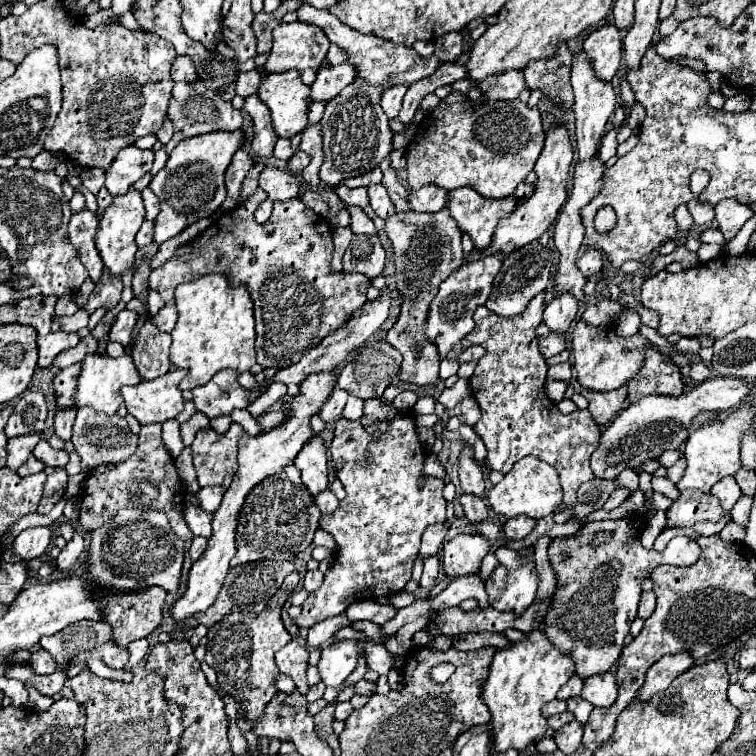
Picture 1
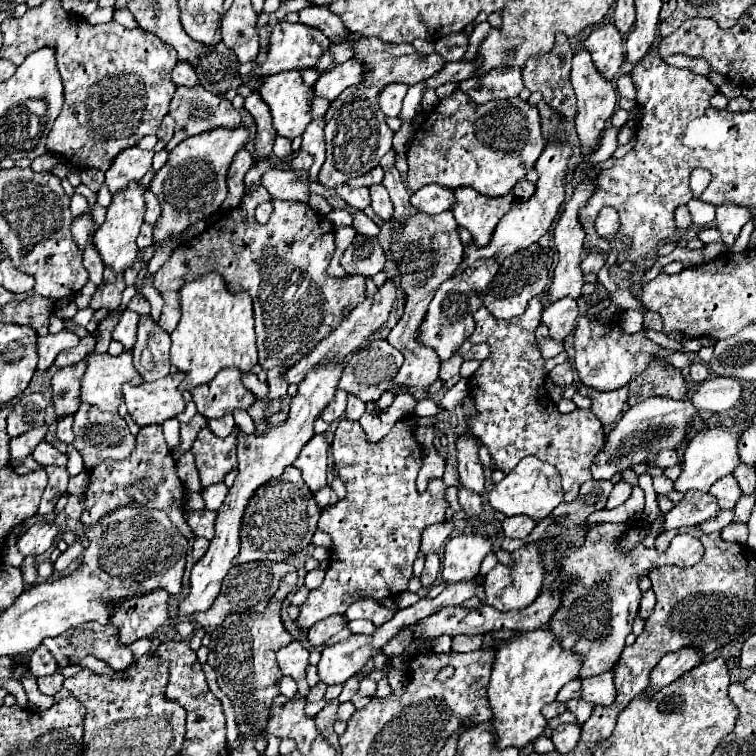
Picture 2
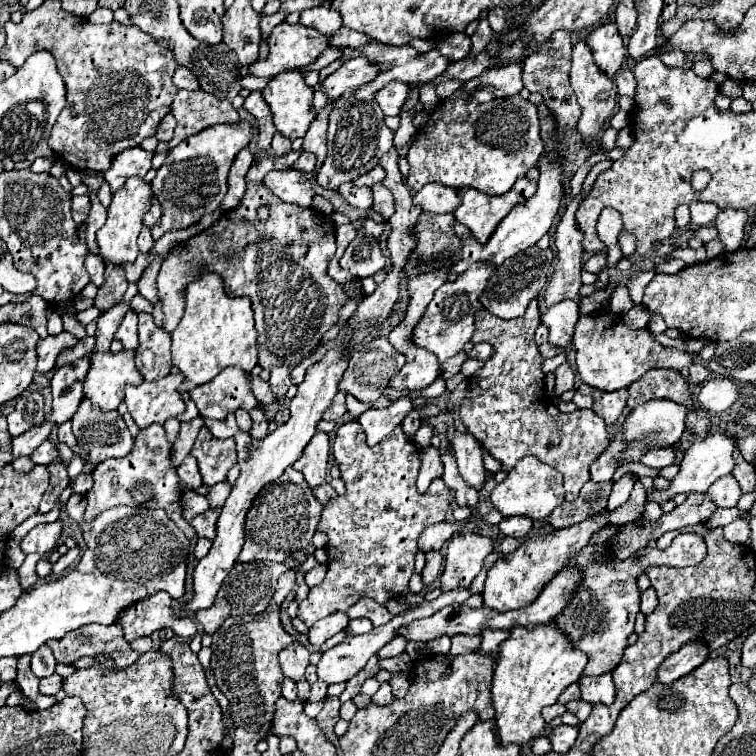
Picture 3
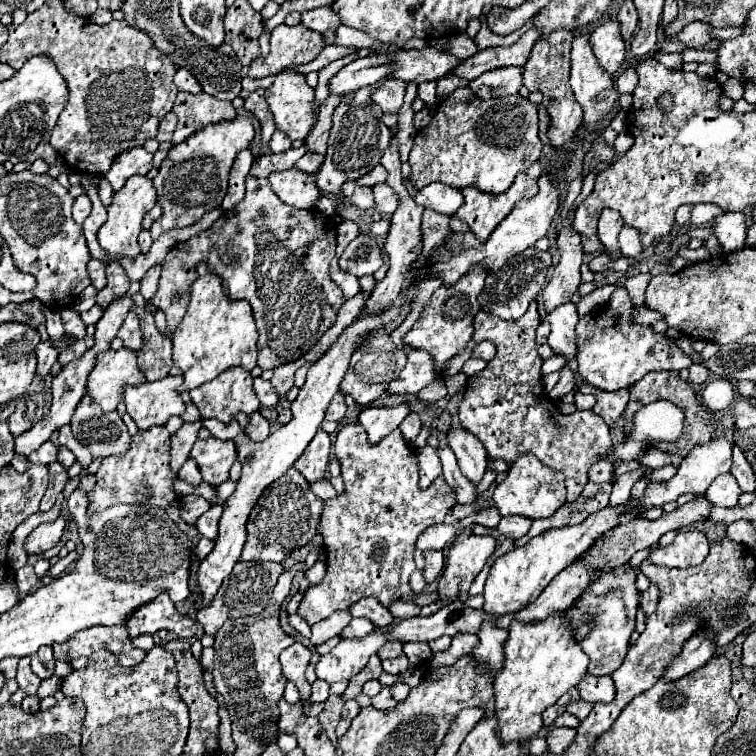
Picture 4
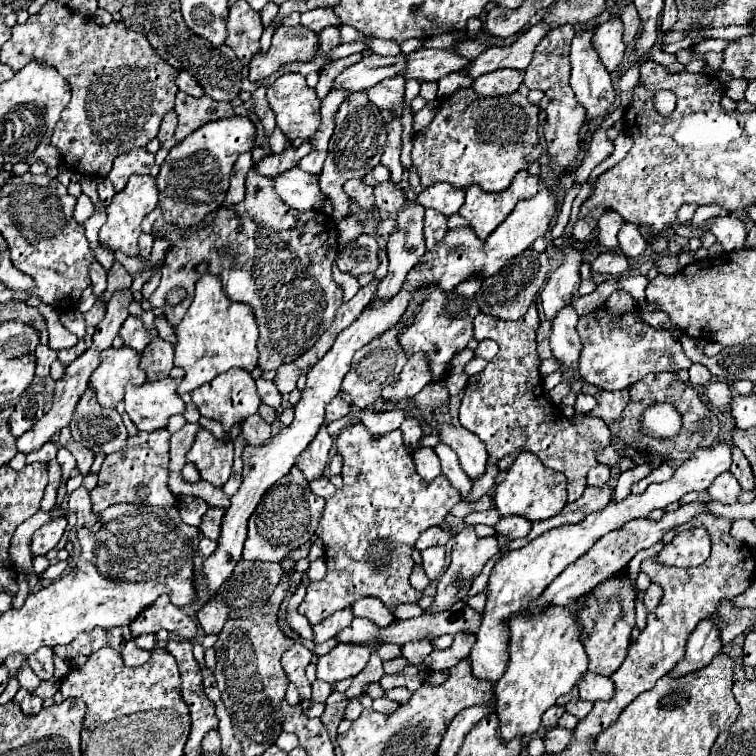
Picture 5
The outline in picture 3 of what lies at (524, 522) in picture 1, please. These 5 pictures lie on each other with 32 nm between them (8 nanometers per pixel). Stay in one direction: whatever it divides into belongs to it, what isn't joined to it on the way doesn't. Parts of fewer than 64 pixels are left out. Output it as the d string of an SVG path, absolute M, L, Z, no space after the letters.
M510 516L510 518L504 518L498 526L500 526L500 532L504 536L512 536L512 538L520 540L520 538L524 538L524 536L530 534L534 522L528 520L526 516Z

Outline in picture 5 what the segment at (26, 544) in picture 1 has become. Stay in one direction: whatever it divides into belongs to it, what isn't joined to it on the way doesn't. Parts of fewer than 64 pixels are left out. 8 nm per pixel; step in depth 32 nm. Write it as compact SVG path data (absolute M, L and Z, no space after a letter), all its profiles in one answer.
M58 516L58 518L42 524L34 532L34 536L32 536L32 542L30 542L32 554L34 556L40 556L40 554L46 554L48 550L52 550L60 542L60 538L62 538L62 534L66 530L66 524L68 522L66 522L64 516Z

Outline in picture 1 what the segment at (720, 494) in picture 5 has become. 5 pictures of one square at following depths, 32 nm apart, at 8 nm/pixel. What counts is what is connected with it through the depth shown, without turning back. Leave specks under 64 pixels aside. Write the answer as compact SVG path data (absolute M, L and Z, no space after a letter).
M726 476L720 482L716 482L714 488L712 488L712 494L720 500L720 506L724 510L732 510L732 506L736 504L736 500L742 496L740 486L736 484L734 476Z

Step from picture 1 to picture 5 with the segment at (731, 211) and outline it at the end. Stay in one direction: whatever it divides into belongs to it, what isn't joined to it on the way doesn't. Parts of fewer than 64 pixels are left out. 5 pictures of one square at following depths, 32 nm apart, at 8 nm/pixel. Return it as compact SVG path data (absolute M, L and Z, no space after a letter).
M736 214L718 216L710 222L712 234L718 238L718 242L724 246L726 252L744 248L744 222Z

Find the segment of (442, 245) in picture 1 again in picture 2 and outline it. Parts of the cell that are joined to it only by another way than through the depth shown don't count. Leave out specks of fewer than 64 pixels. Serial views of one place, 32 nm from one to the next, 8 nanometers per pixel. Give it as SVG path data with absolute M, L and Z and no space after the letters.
M450 210L434 216L418 212L416 216L412 216L412 220L404 220L404 224L400 224L398 220L388 220L388 224L392 238L400 240L400 244L404 244L406 248L406 256L404 260L400 260L400 290L406 296L404 314L388 334L388 342L404 354L404 364L396 374L396 384L426 388L438 380L440 358L436 356L436 352L432 352L432 348L424 348L424 344L420 344L420 324L424 320L424 312L428 310L434 292L460 266L464 248L460 242L458 224Z

